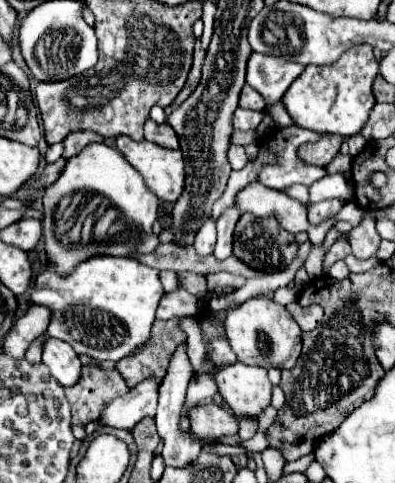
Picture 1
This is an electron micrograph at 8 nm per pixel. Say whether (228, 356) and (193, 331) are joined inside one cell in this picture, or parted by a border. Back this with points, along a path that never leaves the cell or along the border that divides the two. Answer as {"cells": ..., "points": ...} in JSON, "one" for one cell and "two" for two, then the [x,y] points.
{"cells":"two","points":[[205,344],[209,360],[216,367]]}

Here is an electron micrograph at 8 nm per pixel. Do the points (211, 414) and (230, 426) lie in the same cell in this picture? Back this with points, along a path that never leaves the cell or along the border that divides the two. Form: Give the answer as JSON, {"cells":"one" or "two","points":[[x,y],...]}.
{"cells":"one","points":[[223,416]]}

